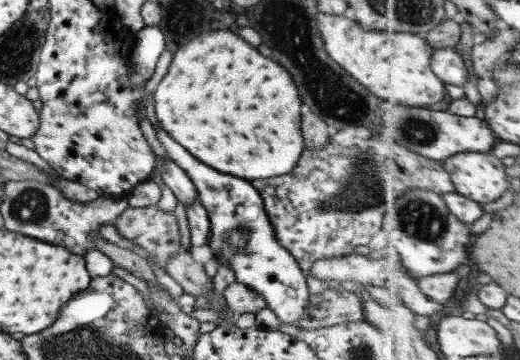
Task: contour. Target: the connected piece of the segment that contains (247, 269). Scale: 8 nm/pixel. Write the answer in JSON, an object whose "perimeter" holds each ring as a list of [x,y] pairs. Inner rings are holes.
{"perimeter":[[[158,122],[154,131],[170,161],[194,184],[198,203],[206,210],[210,224],[210,238],[206,245],[212,256],[216,256],[219,264],[226,263],[229,266],[236,278],[235,282],[244,284],[264,299],[266,307],[274,312],[280,326],[296,327],[308,306],[306,302],[311,287],[306,284],[305,270],[302,270],[292,255],[278,244],[258,192],[246,180],[234,178],[230,174],[220,174],[192,158],[160,128]]]}

